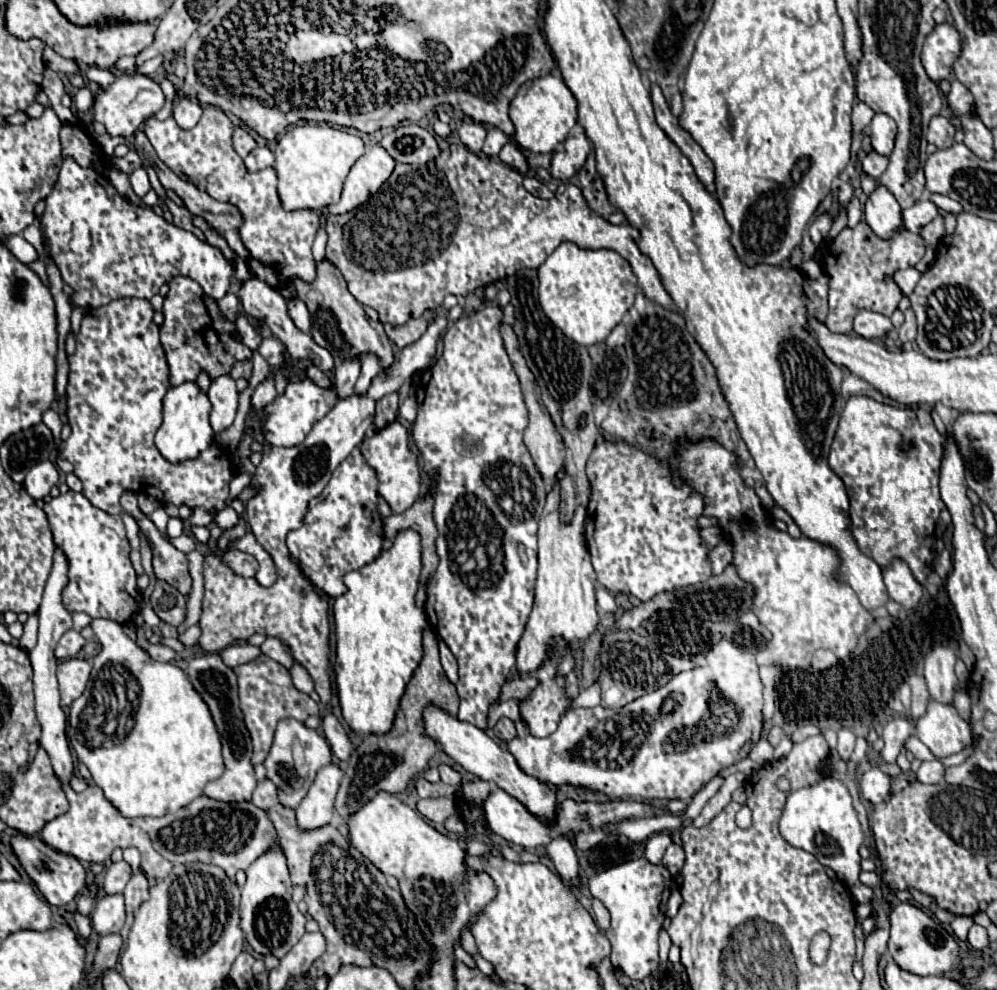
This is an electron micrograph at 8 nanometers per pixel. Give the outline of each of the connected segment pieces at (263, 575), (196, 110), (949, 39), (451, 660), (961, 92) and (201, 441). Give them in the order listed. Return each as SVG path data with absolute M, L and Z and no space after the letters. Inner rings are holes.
M261 550L261 552L255 552L255 558L259 562L259 572L257 572L257 582L261 586L271 586L275 580L277 580L277 570L275 570L275 564L273 564L273 558Z
M181 98L179 102L177 102L177 106L173 108L173 118L175 118L175 122L181 126L181 128L185 128L185 130L189 130L189 128L193 128L197 122L199 122L199 118L201 118L201 106L197 104L197 102L193 102L193 100L189 100L189 98Z
M949 22L937 24L923 44L921 62L925 72L933 82L949 78L951 66L961 54L961 36L957 28Z
M437 638L437 642L439 642L439 652L441 652L441 666L443 666L445 674L447 674L447 678L455 684L457 682L457 662L455 662L455 656L451 654L451 650L447 648L447 644L443 640Z
M959 80L951 82L951 90L949 90L949 94L945 94L945 98L947 98L947 106L949 106L949 110L953 114L959 114L959 116L971 114L971 110L973 110L973 96Z
M183 382L179 386L171 386L163 398L163 424L155 434L155 446L169 462L183 462L187 458L195 458L199 450L205 450L213 444L215 432L209 424L211 402L207 394L201 392L197 382Z

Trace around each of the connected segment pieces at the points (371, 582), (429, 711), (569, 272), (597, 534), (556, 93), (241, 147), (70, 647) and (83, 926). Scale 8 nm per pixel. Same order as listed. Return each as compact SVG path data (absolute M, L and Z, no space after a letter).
M401 530L393 546L389 550L381 550L381 554L365 564L363 568L349 572L343 576L347 592L339 596L333 604L333 620L335 620L335 636L337 636L337 690L339 702L343 710L345 722L359 734L385 734L391 730L391 718L395 718L395 706L399 706L399 698L419 666L419 658L423 658L421 636L423 630L429 628L425 612L415 606L415 594L419 588L421 574L421 536L415 530Z
M427 704L423 708L423 732L425 736L429 736L431 740L435 740L437 744L441 744L443 752L457 764L461 764L467 772L471 772L477 778L489 780L493 784L497 784L501 790L505 790L507 794L515 796L521 804L527 806L529 812L533 812L535 816L543 818L543 820L551 820L555 816L555 808L557 808L557 798L555 792L539 782L537 778L531 778L527 774L523 774L523 770L519 770L515 758L511 758L511 754L507 754L505 748L501 748L493 738L489 738L481 728L459 720L455 716L451 716L447 710L435 706L435 704Z
M563 242L539 266L539 304L543 312L567 338L583 346L599 344L611 334L633 306L635 292L637 278L629 262L607 248L587 250L573 242Z
M625 440L597 444L587 462L587 476L591 482L591 508L587 506L585 526L587 550L591 554L591 564L595 568L597 580L611 594L619 594L623 590L641 602L647 602L659 592L671 592L683 586L705 582L713 574L709 562L711 548L703 542L697 524L705 508L703 496L695 492L687 480L681 480L681 484L675 486L669 468L661 466L653 454L647 454L641 448L627 444Z
M553 74L535 78L531 82L525 82L511 102L509 118L515 126L513 140L535 154L547 154L553 152L569 134L569 130L577 122L577 102L571 94L571 90L565 86L563 78L557 78Z
M235 126L235 132L233 132L231 142L233 142L233 150L235 150L241 158L245 158L245 156L257 146L255 138L253 138L243 126Z
M69 630L63 634L63 638L59 640L57 648L55 648L55 656L57 658L73 658L77 656L77 652L85 646L85 638L75 632L75 630Z
M75 911L74 921L78 936L83 939L88 939L93 930L91 920L88 917L85 917L80 914L78 911Z

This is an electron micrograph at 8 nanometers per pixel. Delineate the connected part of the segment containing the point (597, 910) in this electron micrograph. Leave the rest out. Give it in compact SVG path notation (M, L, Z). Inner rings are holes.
M593 900L593 914L595 914L597 926L601 930L607 930L607 926L609 926L609 912L607 912L607 908L599 900Z

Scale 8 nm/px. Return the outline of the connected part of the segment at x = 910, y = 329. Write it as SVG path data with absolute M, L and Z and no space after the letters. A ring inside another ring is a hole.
M911 308L905 310L905 322L899 328L898 338L902 343L913 340L917 334L917 324L915 324L915 312Z

